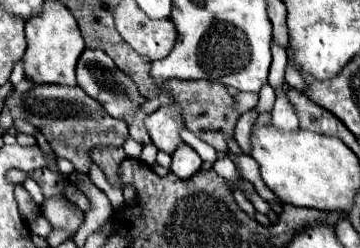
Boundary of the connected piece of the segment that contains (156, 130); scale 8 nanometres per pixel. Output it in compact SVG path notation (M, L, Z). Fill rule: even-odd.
M171 103L167 107L157 109L155 113L145 117L145 127L149 131L151 143L165 153L173 153L177 145L181 143L179 129L183 127L183 115L179 111L177 103Z

